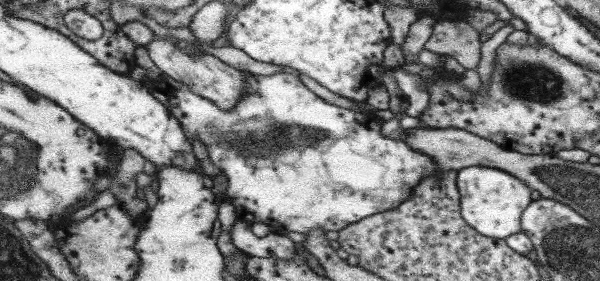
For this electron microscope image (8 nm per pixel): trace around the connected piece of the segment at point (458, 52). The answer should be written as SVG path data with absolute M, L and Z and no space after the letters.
M439 20L425 49L438 55L450 55L465 69L476 70L482 58L480 31L466 20Z

